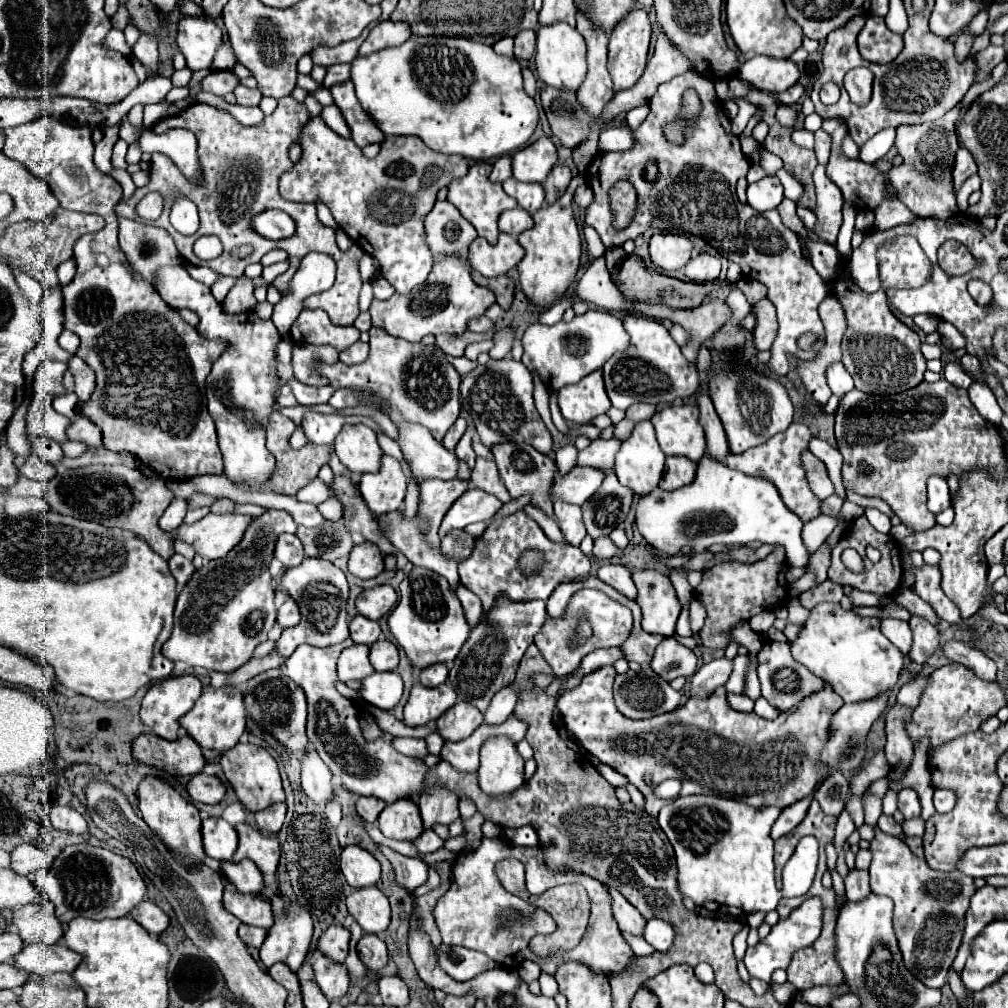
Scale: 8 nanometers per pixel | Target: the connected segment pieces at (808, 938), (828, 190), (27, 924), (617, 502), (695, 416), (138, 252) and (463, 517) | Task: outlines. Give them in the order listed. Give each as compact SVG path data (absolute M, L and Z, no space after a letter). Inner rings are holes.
M807 898L799 908L795 908L789 918L785 920L779 920L769 936L765 940L761 940L755 948L747 948L747 954L743 958L749 974L753 978L759 978L767 984L771 984L771 974L773 970L777 968L787 968L789 966L789 958L795 954L795 950L799 948L805 948L809 944L813 944L817 938L819 938L819 932L821 932L821 914L823 914L823 908L821 908L821 900L819 898Z
M821 164L813 172L813 182L815 182L815 190L817 190L815 232L821 240L835 244L837 232L841 228L841 208L843 208L841 190L837 190L837 184L833 184L825 176L825 166L821 166Z
M43 898L43 904L25 904L13 912L13 924L25 944L45 942L55 944L63 936L63 926L53 914L53 904Z
M609 472L601 488L589 498L589 502L581 506L587 534L593 540L609 536L625 520L631 506L631 498L633 492L617 480L615 472ZM609 512L611 512L611 524L609 524Z
M695 404L665 406L651 424L665 456L685 456L699 462L705 454L705 434L699 424L699 408Z
M119 216L119 244L141 276L155 284L155 270L163 264L181 264L179 252L167 230Z
M479 488L467 490L447 510L447 514L441 522L441 528L439 528L439 536L445 536L449 530L465 528L467 524L473 524L473 522L489 520L501 506L503 506L503 502L499 498L487 494L485 490L479 490Z

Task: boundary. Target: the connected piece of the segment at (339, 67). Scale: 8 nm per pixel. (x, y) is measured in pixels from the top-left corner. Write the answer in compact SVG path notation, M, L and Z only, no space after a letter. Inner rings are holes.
M335 64L335 66L327 68L327 76L323 80L323 86L331 88L333 84L343 82L343 80L349 80L349 64Z

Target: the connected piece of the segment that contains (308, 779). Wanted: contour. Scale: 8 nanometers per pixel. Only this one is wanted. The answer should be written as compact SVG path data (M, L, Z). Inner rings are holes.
M309 750L309 754L305 754L301 762L301 786L305 794L321 808L335 798L331 770L325 766L325 762L319 758L315 750Z

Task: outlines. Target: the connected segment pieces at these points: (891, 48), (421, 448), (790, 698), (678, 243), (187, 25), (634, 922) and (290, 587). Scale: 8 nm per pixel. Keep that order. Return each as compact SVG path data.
M869 16L857 38L859 52L867 62L889 64L903 50L903 36L891 32L881 16Z
M403 426L399 430L399 446L411 466L411 476L415 480L457 478L457 456L437 442L423 426Z
M763 642L761 652L757 654L759 658L759 682L761 682L761 694L763 698L767 698L769 704L773 704L779 712L789 710L791 706L799 704L805 696L809 696L811 692L817 692L823 688L823 680L817 678L815 674L811 674L805 666L801 666L799 662L793 660L789 644L787 642Z
M653 234L649 240L651 260L665 272L683 268L691 258L693 242L683 234Z
M181 18L177 30L177 46L187 58L187 66L195 70L211 70L213 56L223 42L223 30L209 18Z
M609 888L609 894L613 898L613 914L615 914L615 920L621 928L621 932L629 932L633 936L643 936L645 918L621 894L617 894L617 890Z
M305 558L301 566L289 568L281 580L283 590L295 598L299 610L301 610L301 622L293 628L285 628L281 638L275 644L275 650L283 656L289 658L293 650L299 644L311 644L311 646L333 646L349 638L349 626L347 626L347 596L349 596L349 586L345 574L333 566L327 560L321 558Z

